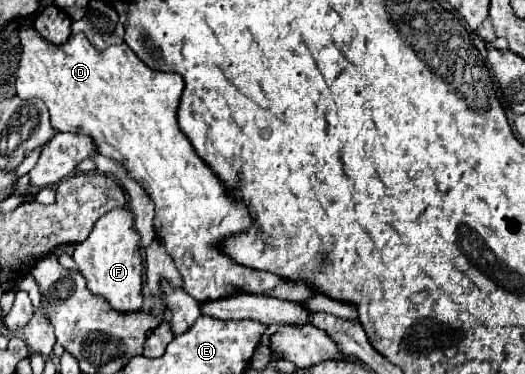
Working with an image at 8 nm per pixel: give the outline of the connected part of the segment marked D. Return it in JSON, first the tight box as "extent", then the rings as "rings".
{"extent":[16,27,284,303],"rings":[[[20,27],[20,45],[22,53],[16,71],[16,95],[24,99],[36,95],[38,99],[42,99],[50,111],[50,119],[56,131],[88,133],[102,155],[120,161],[126,167],[128,175],[146,187],[148,195],[156,203],[156,235],[162,239],[170,257],[174,259],[176,269],[180,271],[184,281],[182,289],[188,295],[202,303],[234,293],[264,293],[284,283],[284,279],[280,279],[278,275],[258,273],[256,269],[234,263],[218,249],[220,239],[248,229],[250,217],[240,203],[230,201],[230,197],[222,189],[222,181],[196,155],[188,137],[180,131],[176,111],[184,89],[184,79],[178,73],[160,73],[146,67],[126,43],[98,51],[82,33],[72,33],[66,43],[54,45],[42,41],[42,37],[32,27]]]}

